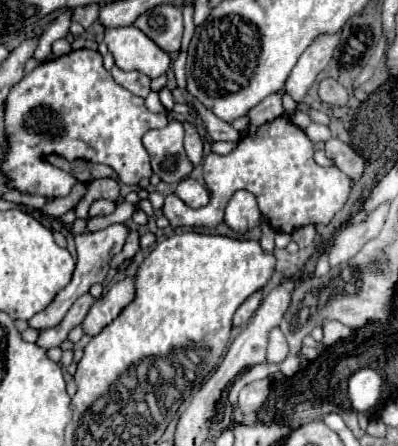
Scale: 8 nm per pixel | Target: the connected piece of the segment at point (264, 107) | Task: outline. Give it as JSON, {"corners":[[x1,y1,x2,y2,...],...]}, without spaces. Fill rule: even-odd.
{"corners":[[276,92,276,94,268,96,264,102,260,102,256,108,252,108,252,110,248,112,248,116,250,116,250,126,248,130,240,133,240,138,244,138,246,134,256,132,256,130,260,128,262,124,266,124,266,122,272,122,274,118,280,118,282,112,284,112,280,98,282,98,282,94]]}

